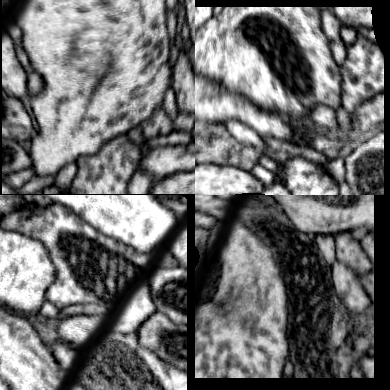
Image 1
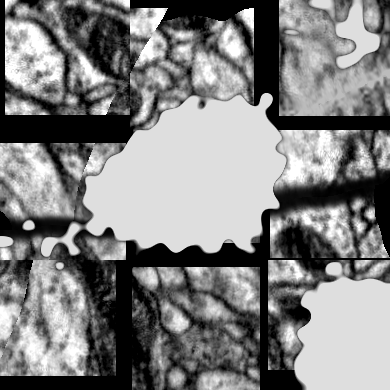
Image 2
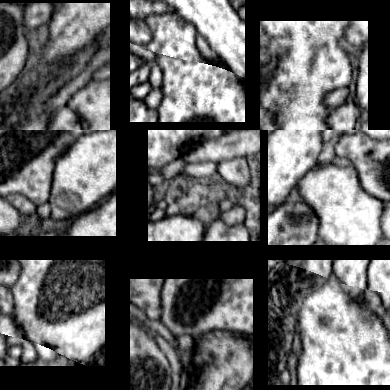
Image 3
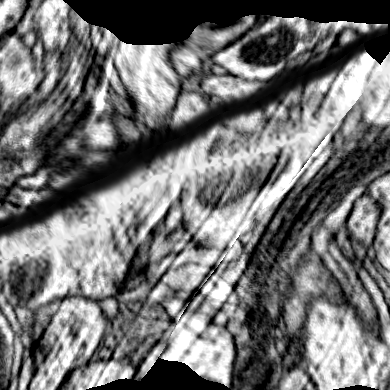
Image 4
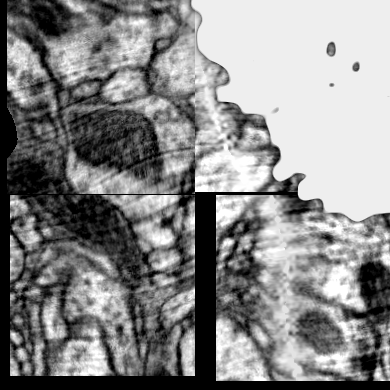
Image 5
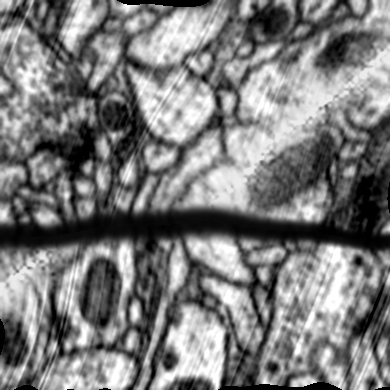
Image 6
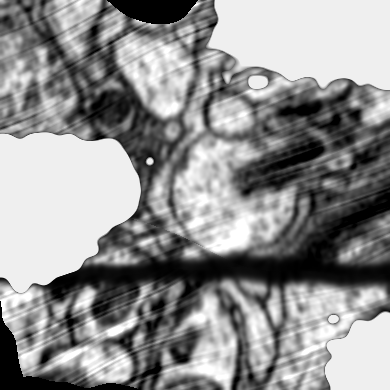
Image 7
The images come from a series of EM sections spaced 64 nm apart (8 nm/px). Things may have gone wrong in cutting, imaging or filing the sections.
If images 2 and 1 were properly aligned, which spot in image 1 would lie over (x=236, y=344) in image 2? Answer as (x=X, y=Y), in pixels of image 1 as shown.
(x=235, y=142)

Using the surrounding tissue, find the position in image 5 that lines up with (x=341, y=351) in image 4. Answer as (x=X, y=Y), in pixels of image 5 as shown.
(x=82, y=351)

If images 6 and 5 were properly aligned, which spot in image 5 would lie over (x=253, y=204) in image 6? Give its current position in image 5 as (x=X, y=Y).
(x=142, y=146)

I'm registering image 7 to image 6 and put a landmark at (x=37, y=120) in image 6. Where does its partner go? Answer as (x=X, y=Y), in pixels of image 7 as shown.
(x=13, y=129)

